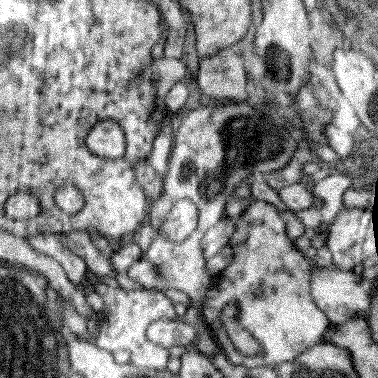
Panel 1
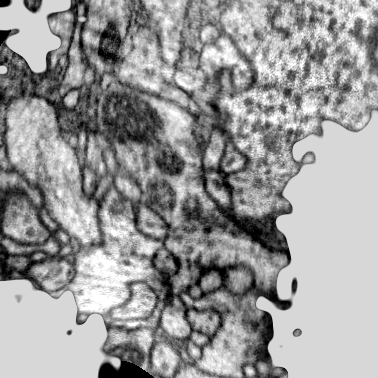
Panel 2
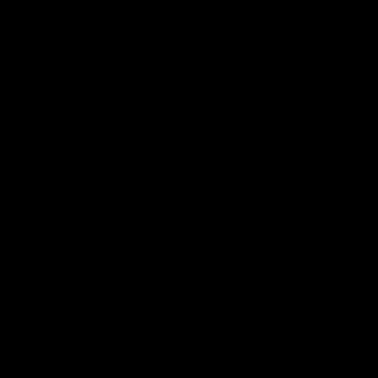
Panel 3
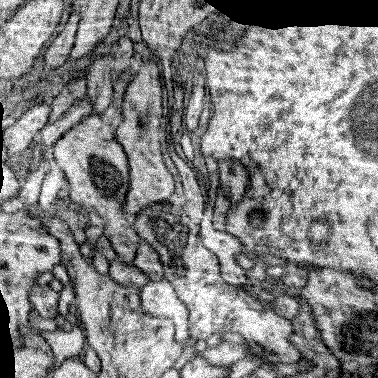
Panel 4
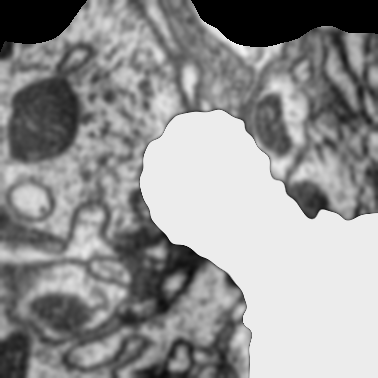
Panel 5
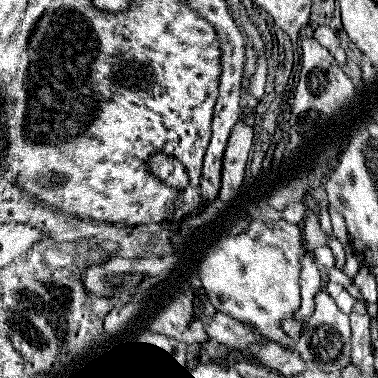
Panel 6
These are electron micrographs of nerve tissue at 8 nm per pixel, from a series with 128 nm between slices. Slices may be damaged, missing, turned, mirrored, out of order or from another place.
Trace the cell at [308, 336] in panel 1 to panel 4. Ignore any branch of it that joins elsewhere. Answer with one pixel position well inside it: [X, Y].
[92, 158]

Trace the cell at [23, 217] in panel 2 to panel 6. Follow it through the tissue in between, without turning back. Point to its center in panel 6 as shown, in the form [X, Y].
[364, 282]

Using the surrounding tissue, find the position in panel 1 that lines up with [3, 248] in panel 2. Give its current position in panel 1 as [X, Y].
[377, 262]

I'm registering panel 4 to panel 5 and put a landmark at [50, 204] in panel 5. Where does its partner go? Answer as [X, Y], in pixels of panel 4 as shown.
[362, 221]

